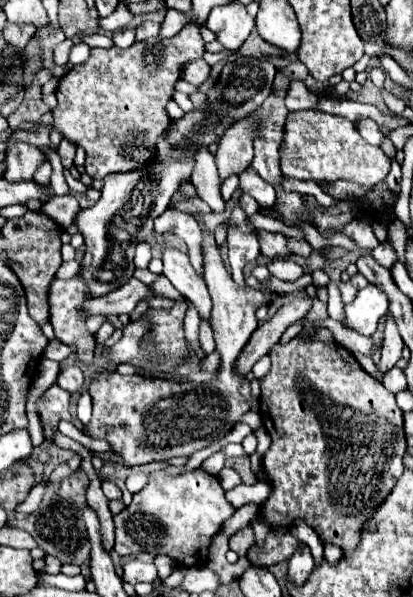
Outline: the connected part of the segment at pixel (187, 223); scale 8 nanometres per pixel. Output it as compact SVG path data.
M167 210L167 212L163 212L157 218L155 232L157 234L173 232L179 238L183 238L185 244L189 246L189 262L195 268L195 272L201 274L201 270L203 270L203 260L201 260L201 230L199 230L197 220L191 214L179 212L179 210Z

